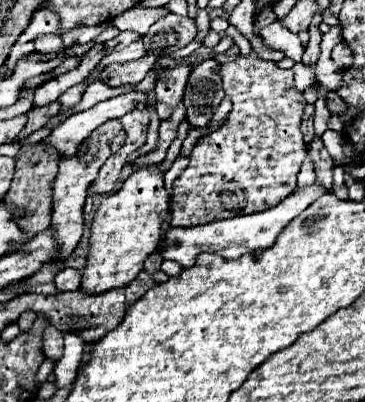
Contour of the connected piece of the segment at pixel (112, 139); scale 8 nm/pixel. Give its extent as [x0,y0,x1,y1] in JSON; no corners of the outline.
[53,119,125,259]

